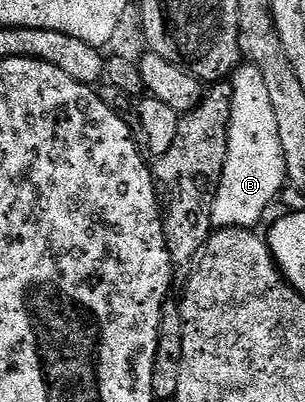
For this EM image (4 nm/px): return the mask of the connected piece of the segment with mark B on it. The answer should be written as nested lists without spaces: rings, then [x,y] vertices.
[[[245,64],[232,75],[233,112],[229,125],[227,160],[223,168],[221,183],[217,189],[217,199],[213,205],[213,225],[256,227],[257,221],[265,214],[265,209],[287,186],[285,173],[285,153],[279,140],[279,128],[272,104],[272,94],[260,67]]]

